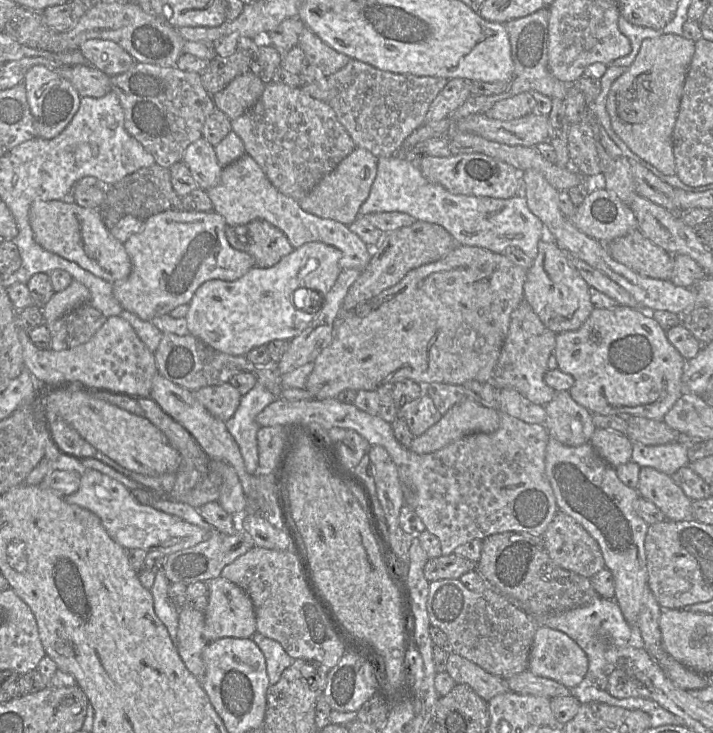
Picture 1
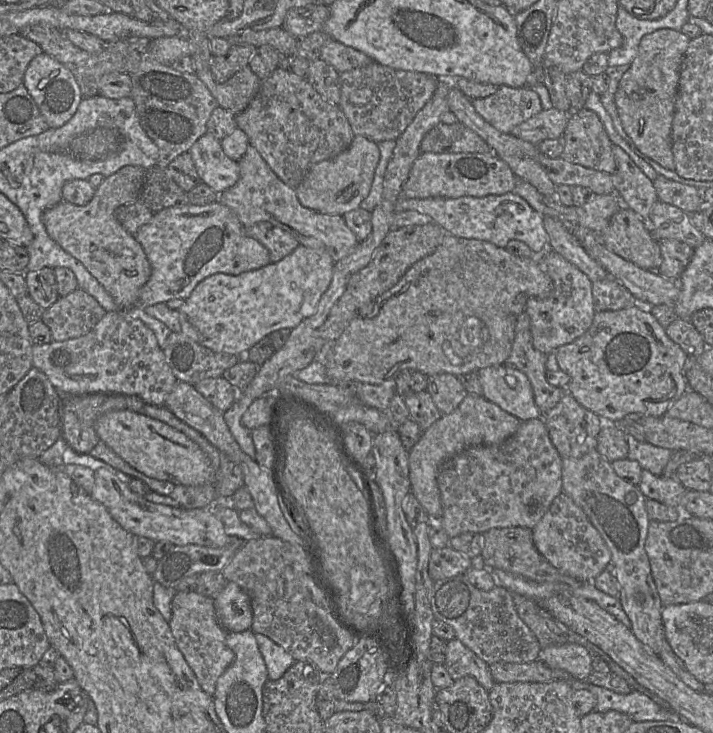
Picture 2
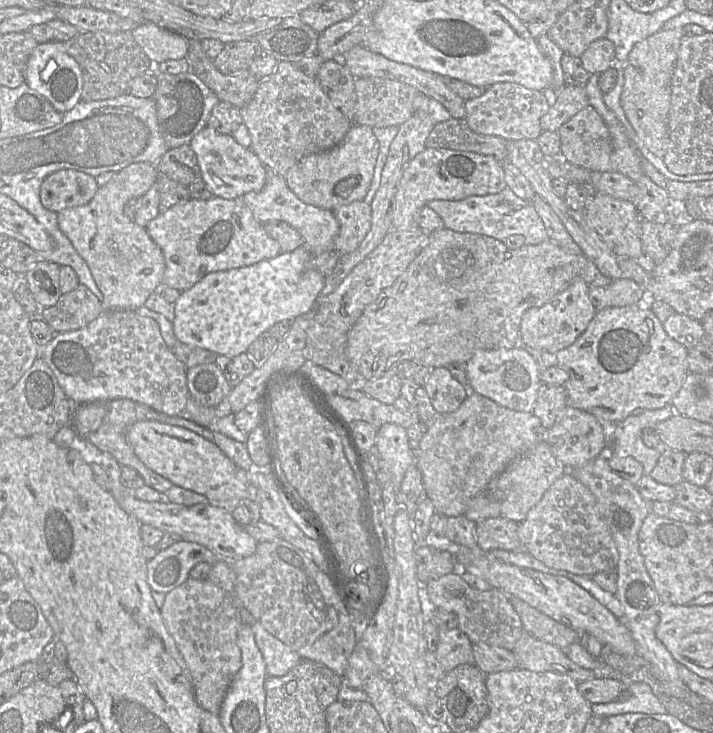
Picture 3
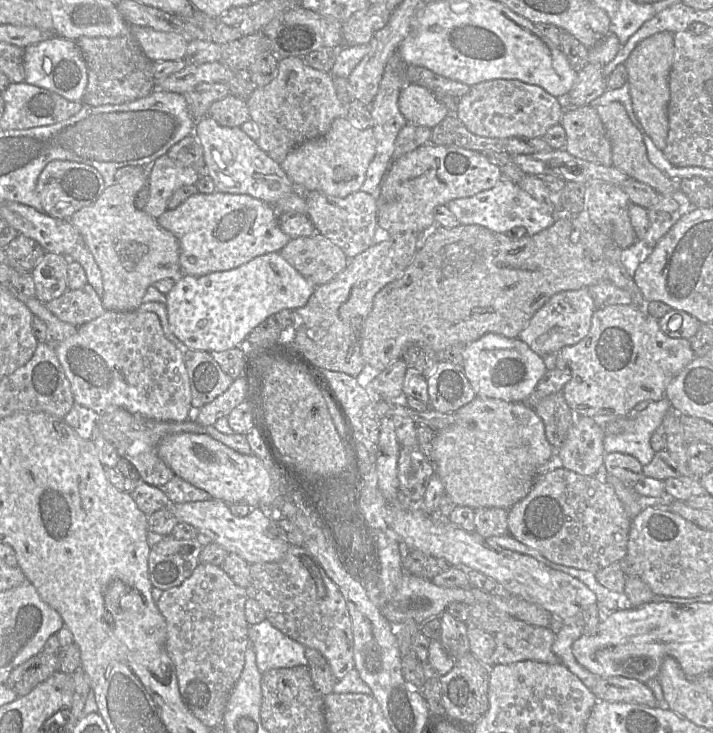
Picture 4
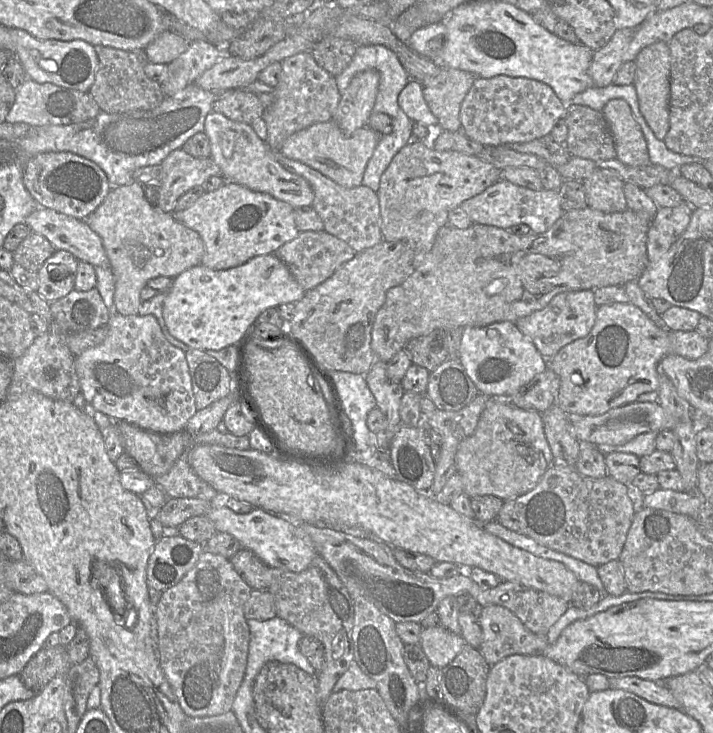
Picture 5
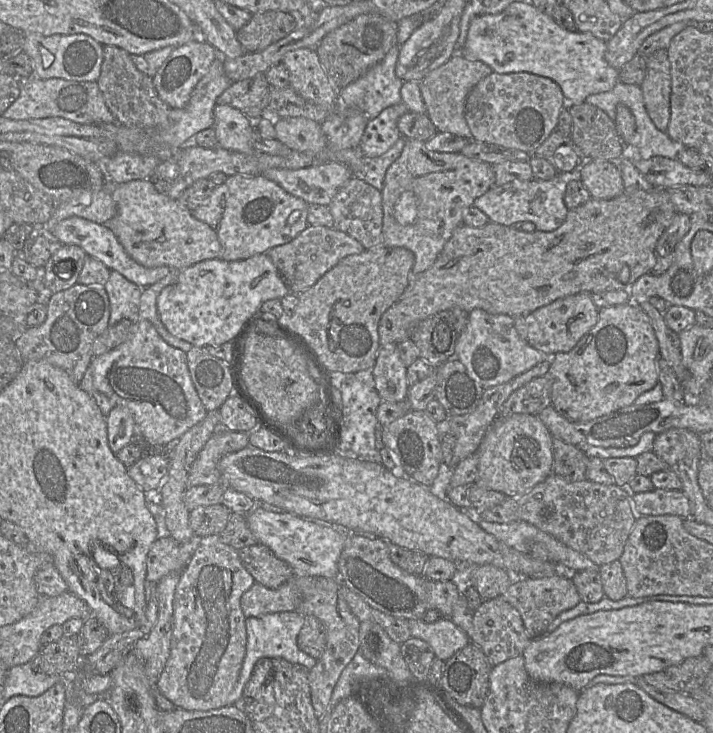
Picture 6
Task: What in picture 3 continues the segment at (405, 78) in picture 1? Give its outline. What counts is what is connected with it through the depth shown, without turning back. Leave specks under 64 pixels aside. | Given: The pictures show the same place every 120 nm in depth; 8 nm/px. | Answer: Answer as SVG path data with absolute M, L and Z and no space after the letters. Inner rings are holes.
M368 77L354 82L355 124L373 127L399 126L413 114L413 99L418 90L397 80Z

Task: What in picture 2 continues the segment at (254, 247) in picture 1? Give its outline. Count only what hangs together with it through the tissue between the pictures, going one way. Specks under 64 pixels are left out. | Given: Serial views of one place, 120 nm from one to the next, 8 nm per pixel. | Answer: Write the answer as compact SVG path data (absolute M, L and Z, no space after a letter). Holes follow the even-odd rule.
M258 222L245 227L245 234L256 239L268 249L271 263L280 261L300 245L291 233L270 222Z

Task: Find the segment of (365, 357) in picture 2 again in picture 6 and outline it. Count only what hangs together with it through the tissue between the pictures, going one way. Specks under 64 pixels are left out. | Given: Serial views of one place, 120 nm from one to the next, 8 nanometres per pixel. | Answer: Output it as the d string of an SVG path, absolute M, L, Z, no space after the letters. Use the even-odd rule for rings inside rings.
M636 189L625 190L612 199L590 198L584 204L568 210L562 225L550 232L525 232L490 221L481 227L461 224L453 231L434 264L426 271L412 275L398 301L383 313L378 324L380 345L405 341L410 338L412 328L418 322L451 308L466 312L482 309L490 314L516 317L581 292L629 291L639 277L650 273L655 266L656 243L675 215L676 210L666 189Z

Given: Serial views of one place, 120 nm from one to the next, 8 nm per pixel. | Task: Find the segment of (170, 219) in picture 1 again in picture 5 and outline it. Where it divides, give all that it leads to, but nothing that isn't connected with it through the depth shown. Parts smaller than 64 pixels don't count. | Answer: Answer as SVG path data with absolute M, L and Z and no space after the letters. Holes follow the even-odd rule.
M224 182L218 189L205 192L190 207L172 214L200 235L204 243L201 265L212 270L233 268L253 257L273 254L299 235L290 204L235 182Z

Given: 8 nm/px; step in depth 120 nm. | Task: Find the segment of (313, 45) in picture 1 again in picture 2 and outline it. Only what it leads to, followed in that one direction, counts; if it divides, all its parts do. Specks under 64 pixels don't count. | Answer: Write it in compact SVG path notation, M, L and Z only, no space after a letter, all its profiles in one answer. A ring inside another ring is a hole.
M328 39L321 48L320 59L334 67L338 73L363 67L374 62L363 52Z

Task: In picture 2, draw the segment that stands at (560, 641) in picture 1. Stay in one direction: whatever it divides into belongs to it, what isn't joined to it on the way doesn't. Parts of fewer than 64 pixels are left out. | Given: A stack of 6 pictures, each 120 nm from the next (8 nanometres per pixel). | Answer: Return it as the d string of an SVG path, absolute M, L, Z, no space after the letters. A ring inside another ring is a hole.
M578 644L548 646L540 650L538 660L551 669L563 670L571 678L581 681L593 672L591 655L586 648Z

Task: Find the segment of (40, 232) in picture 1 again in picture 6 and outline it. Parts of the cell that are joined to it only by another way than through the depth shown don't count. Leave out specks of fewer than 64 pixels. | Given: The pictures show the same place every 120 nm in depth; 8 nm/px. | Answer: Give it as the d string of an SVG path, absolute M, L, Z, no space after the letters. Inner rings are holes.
M149 179L113 185L111 195L116 204L116 214L104 225L115 234L128 255L139 264L148 268L168 266L183 270L200 261L219 258L222 246L216 232L208 224L194 218L177 200L157 192Z

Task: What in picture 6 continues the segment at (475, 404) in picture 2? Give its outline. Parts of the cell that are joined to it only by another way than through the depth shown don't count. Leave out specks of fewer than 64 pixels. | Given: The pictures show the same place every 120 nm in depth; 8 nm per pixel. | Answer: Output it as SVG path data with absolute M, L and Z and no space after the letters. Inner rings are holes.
M520 413L497 417L475 452L478 472L474 483L488 490L502 492L507 497L526 493L552 474L552 441L553 436L538 415Z

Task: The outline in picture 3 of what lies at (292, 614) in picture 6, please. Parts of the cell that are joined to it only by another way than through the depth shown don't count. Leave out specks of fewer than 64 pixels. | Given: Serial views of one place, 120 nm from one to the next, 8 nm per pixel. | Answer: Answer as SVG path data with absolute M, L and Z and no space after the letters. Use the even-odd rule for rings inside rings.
M254 621L251 628L265 661L267 676L284 676L303 660L296 651L270 634L260 622Z

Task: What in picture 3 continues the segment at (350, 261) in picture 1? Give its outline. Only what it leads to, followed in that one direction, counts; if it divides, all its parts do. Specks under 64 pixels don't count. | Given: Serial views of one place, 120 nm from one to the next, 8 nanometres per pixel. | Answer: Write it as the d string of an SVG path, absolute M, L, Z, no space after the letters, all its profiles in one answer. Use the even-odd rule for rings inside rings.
M266 168L267 178L260 191L248 192L240 200L261 224L270 221L284 221L295 228L304 239L304 245L312 254L335 250L334 240L340 226L333 211L302 202L287 186L283 176L271 168Z

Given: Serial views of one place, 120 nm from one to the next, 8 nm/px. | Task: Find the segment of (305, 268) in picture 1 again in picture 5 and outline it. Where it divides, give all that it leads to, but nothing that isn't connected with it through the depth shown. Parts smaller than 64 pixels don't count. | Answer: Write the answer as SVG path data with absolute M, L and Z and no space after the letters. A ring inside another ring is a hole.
M274 254L256 256L242 265L225 270L212 270L199 264L173 279L164 299L163 318L169 333L189 348L219 351L231 345L237 347L245 335L255 329L254 323L264 310L278 308L279 305L288 302L297 303L305 292L286 264Z

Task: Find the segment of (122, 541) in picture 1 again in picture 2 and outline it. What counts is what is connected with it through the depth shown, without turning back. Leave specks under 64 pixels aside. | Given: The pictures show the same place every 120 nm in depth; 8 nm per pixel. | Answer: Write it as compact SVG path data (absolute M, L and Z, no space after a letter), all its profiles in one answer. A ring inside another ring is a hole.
M106 468L94 471L94 477L90 496L103 504L113 519L136 537L146 537L155 542L167 541L175 546L194 544L213 548L224 547L232 540L232 537L226 534L223 524L208 508L188 510L152 503L132 492L126 479L118 477Z

